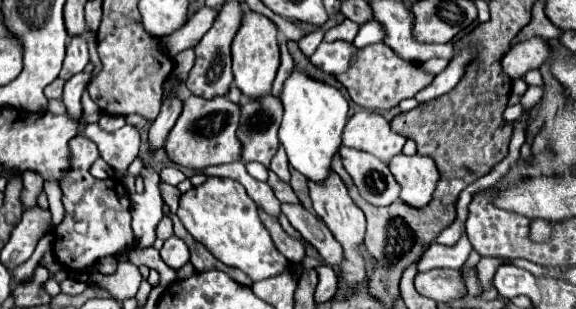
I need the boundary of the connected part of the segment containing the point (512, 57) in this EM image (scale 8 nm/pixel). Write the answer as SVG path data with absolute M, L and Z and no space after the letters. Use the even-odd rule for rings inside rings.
M530 38L522 44L516 44L504 58L502 58L502 72L516 80L524 76L528 70L538 68L546 58L550 58L550 48L542 38Z

